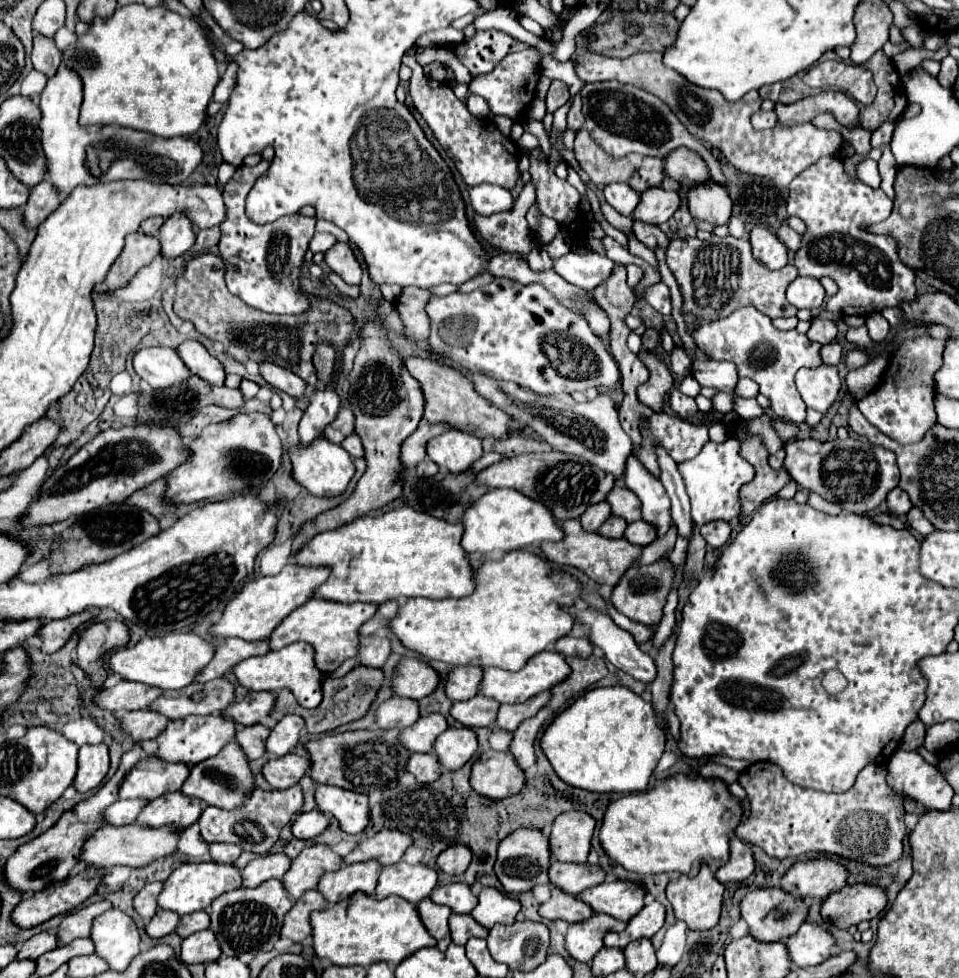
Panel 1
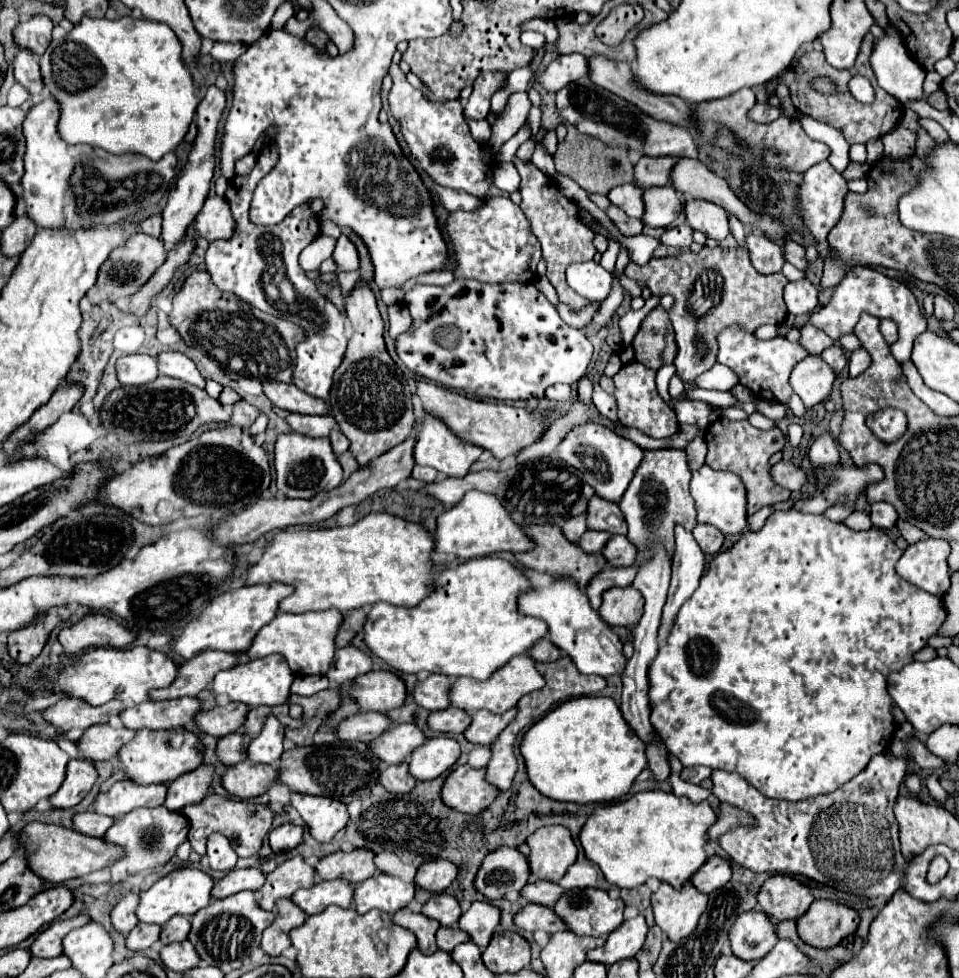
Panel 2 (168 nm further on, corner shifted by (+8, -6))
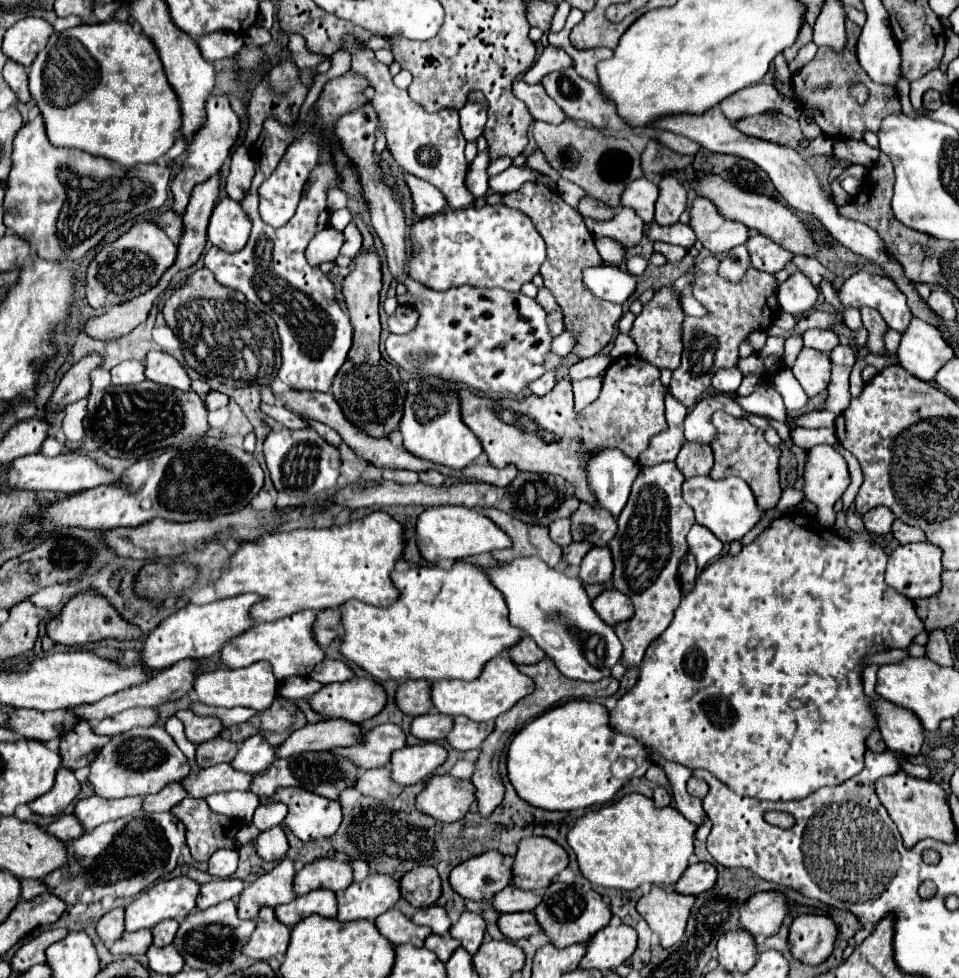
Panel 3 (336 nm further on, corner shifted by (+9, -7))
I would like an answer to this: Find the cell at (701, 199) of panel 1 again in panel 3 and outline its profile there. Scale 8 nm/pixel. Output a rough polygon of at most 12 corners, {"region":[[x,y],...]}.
{"region":[[695,198],[689,224],[711,254],[745,244],[747,226]]}

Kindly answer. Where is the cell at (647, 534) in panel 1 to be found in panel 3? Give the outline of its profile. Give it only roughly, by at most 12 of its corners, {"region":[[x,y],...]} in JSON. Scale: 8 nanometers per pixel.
{"region":[[591,548],[579,578],[589,584],[609,582],[613,556],[609,548]]}

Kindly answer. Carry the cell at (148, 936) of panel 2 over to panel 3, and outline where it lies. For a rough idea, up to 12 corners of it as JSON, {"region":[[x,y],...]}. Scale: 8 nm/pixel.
{"region":[[151,930],[123,934],[109,950],[117,956],[145,954]]}

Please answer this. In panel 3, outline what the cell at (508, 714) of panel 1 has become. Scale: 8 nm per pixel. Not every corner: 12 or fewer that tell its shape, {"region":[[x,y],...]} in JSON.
{"region":[[455,716],[447,740],[455,750],[481,748],[495,720]]}

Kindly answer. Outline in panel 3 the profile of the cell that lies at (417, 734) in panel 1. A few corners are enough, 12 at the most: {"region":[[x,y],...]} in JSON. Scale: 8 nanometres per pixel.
{"region":[[381,724],[335,754],[359,768],[389,766],[405,748],[397,724]]}

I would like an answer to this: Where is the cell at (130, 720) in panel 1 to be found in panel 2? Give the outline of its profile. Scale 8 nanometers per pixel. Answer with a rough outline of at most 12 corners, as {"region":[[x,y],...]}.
{"region":[[104,723],[76,741],[82,759],[106,761],[134,731]]}

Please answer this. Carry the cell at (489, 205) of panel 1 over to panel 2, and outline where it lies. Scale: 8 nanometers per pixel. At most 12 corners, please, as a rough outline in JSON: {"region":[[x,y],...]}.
{"region":[[434,187],[446,211],[472,211],[482,201],[448,187]]}

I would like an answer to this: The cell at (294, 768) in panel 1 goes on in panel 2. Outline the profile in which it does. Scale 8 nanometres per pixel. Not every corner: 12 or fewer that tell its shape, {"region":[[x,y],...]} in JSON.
{"region":[[246,759],[220,781],[230,795],[250,799],[276,781],[274,767]]}

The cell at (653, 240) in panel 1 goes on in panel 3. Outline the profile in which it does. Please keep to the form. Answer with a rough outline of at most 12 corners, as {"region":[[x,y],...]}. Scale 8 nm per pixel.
{"region":[[591,196],[581,198],[577,212],[593,220],[611,220],[613,208]]}

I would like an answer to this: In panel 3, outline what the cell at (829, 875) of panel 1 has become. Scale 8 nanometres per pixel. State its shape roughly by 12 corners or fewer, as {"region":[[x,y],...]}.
{"region":[[757,892],[739,924],[755,938],[773,936],[789,916],[781,892]]}

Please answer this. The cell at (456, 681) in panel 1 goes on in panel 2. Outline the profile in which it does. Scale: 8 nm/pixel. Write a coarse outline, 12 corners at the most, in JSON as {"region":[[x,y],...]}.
{"region":[[428,675],[416,683],[412,697],[420,707],[438,711],[446,699],[450,679]]}

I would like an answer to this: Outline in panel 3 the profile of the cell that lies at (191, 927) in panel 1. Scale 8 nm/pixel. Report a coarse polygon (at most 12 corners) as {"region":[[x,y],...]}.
{"region":[[159,922],[153,932],[155,946],[169,946],[175,940],[179,922]]}

